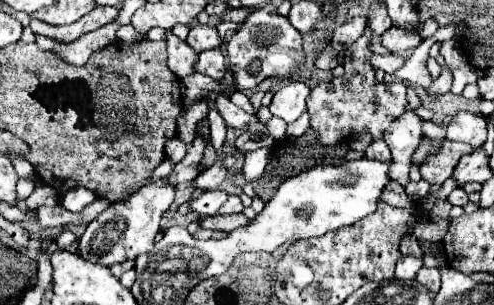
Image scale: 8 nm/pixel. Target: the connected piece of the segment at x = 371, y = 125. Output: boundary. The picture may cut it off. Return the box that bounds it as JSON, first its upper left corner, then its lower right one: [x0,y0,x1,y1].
[307,27,405,145]

